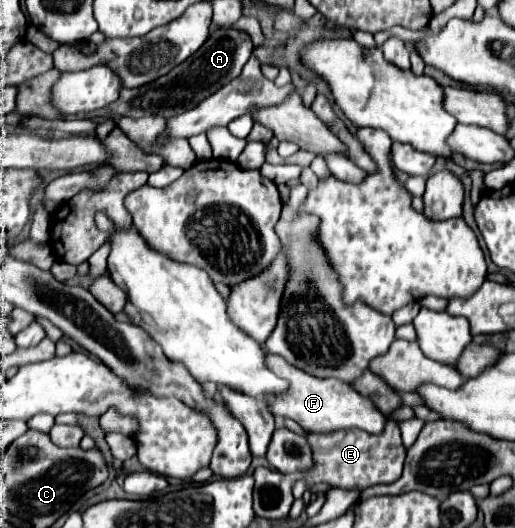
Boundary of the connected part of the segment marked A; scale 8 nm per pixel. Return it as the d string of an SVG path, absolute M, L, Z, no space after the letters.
M215 29L211 31L209 39L199 47L197 53L193 53L187 61L171 69L167 75L137 89L123 89L121 97L113 105L109 105L109 115L133 117L133 119L149 117L149 115L167 117L167 119L175 117L191 109L193 105L201 103L229 81L233 81L241 73L243 65L249 61L251 53L253 53L253 43L249 41L247 33L241 33L237 29Z

